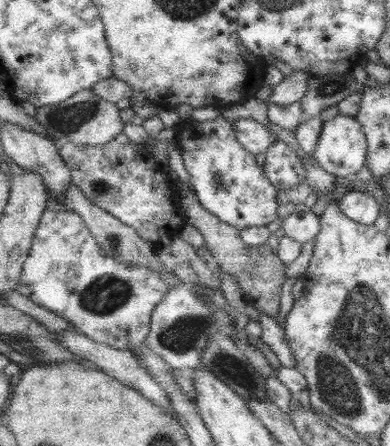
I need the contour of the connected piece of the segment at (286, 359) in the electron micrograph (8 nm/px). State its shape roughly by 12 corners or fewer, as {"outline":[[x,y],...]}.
{"outline":[[259,309],[262,341],[282,365],[295,368],[295,354],[275,316]]}

